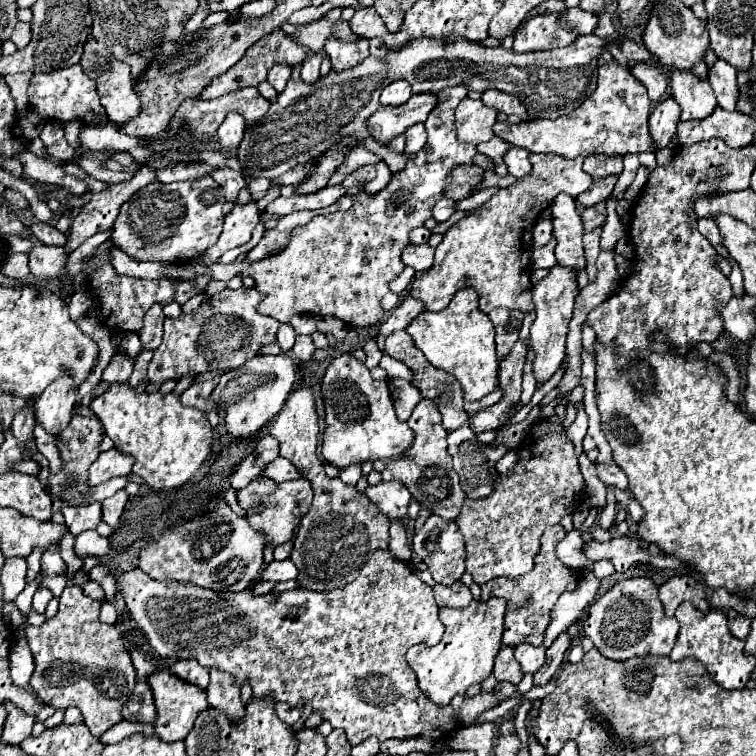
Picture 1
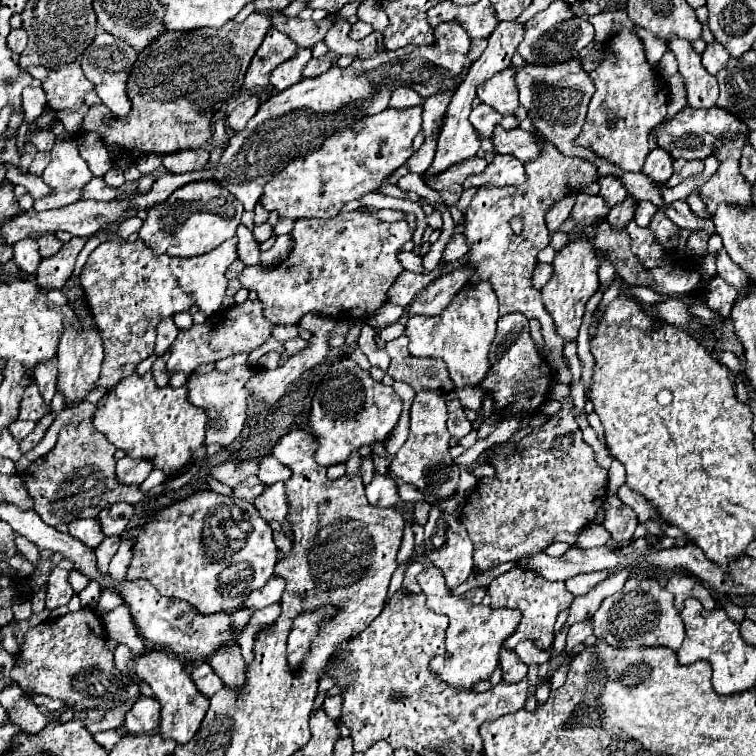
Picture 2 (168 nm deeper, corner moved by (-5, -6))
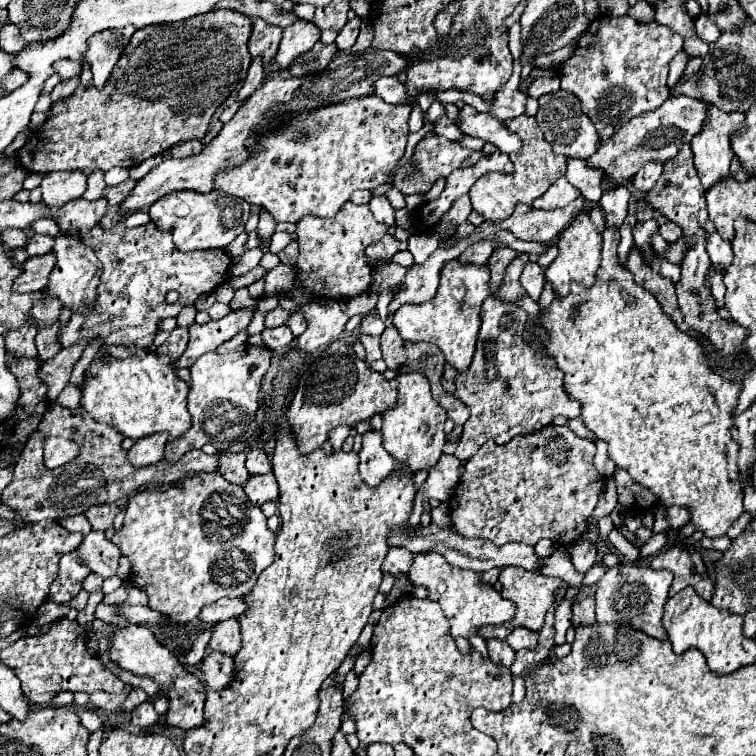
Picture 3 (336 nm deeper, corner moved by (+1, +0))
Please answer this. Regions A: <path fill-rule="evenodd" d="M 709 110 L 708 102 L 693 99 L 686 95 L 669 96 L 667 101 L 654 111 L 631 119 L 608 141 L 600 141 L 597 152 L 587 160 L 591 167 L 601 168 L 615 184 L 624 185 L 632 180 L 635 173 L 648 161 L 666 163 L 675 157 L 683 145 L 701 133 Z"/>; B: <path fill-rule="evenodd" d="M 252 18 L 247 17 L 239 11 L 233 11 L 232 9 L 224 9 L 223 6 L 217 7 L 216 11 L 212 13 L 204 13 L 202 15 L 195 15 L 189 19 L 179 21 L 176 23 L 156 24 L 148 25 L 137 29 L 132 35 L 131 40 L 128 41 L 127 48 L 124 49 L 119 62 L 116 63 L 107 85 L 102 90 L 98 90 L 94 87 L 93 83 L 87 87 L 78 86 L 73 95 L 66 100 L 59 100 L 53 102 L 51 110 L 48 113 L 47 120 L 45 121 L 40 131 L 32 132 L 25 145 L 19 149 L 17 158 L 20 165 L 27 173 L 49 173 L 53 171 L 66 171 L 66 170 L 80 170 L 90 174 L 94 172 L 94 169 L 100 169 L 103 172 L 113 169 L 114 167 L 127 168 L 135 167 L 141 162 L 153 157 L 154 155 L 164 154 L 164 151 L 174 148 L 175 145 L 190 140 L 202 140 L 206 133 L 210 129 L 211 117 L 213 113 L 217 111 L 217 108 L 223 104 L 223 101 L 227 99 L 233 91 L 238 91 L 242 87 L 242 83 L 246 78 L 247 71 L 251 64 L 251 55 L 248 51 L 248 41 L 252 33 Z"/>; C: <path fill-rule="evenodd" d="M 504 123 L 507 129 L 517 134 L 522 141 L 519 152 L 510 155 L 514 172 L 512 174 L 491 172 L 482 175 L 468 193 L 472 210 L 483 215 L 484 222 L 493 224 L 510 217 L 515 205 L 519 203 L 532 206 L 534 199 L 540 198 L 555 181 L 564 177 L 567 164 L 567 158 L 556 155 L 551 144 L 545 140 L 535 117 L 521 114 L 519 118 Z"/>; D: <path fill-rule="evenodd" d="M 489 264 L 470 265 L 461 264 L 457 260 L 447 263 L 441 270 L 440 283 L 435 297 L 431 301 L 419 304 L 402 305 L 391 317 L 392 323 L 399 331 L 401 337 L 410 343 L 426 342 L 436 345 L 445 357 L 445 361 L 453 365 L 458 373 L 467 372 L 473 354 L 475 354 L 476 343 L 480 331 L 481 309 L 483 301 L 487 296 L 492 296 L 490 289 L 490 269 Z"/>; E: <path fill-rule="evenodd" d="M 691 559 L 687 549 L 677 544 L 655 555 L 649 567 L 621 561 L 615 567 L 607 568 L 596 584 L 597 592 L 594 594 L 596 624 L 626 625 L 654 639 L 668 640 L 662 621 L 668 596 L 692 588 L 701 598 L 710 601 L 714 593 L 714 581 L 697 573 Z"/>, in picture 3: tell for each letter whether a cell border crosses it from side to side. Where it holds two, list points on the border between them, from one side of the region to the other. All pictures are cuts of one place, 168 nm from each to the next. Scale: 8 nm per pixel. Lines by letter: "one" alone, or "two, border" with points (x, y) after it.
A: one
B: one
C: one
D: one
E: two, border (650, 566), (656, 569), (666, 569), (673, 576), (668, 591), (670, 595)

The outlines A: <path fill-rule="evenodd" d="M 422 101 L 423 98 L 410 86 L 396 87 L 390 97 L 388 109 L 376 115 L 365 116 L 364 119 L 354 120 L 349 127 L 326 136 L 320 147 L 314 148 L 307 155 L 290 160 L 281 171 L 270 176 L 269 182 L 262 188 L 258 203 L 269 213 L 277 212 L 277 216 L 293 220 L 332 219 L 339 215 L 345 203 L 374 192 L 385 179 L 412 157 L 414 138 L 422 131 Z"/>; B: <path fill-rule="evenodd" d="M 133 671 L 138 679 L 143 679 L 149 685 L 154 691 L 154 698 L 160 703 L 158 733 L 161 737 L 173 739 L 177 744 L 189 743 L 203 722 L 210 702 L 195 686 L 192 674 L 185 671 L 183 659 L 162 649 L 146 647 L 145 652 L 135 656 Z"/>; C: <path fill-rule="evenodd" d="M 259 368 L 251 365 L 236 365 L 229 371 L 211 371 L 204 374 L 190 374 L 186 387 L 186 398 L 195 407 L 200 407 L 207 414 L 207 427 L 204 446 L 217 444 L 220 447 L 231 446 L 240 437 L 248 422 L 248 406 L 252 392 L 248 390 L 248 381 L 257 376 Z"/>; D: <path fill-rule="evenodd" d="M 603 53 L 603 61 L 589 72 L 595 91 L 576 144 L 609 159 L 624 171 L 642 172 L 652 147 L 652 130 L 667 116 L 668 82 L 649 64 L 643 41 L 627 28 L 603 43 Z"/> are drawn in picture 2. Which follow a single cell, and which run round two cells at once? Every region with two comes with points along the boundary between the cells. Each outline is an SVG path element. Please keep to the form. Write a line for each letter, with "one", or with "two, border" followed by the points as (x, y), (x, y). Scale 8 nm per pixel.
A: two, border (421, 105), (417, 104), (406, 108), (388, 107)
B: one
C: one
D: one

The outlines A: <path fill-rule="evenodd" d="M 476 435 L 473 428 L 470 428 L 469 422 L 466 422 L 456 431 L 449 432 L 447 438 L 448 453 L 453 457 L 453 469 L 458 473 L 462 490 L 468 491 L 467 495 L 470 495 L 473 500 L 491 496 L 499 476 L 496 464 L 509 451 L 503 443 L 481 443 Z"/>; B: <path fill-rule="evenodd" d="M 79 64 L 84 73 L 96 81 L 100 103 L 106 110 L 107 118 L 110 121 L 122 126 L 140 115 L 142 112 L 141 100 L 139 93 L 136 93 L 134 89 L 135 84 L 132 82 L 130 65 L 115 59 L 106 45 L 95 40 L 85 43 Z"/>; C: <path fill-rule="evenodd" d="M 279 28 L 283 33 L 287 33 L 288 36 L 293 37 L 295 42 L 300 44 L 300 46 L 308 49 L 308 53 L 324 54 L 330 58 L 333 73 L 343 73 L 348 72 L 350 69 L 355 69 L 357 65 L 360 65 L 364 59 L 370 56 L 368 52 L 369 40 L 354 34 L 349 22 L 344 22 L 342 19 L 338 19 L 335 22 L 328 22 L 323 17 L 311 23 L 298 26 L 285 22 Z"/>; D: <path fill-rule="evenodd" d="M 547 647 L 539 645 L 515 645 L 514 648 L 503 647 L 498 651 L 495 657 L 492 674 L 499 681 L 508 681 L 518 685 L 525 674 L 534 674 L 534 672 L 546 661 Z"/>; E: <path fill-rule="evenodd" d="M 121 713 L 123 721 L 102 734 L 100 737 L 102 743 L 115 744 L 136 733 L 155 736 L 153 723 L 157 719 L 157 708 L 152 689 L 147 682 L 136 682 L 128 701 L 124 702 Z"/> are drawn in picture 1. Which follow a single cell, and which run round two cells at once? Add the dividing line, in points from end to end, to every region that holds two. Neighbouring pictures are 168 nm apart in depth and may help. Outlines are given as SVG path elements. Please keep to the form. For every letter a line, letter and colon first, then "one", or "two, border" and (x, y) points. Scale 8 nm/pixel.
A: one
B: one
C: two, border (360, 38), (345, 41), (332, 37), (323, 46), (324, 53)
D: two, border (513, 648), (514, 658), (525, 673)
E: two, border (123, 719), (138, 722), (152, 724)

